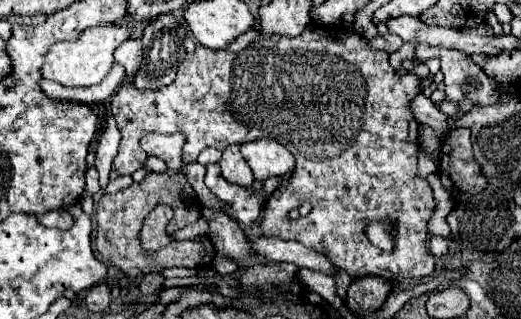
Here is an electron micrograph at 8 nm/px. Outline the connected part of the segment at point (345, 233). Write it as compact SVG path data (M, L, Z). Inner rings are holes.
M308 24L300 36L290 40L282 36L266 38L258 30L252 30L236 38L226 50L210 50L198 44L196 52L186 56L170 86L162 90L138 90L132 82L124 82L112 96L110 112L114 112L122 134L112 164L118 174L138 170L146 160L140 138L148 132L172 134L182 130L186 134L182 154L186 164L196 162L204 148L226 150L232 144L272 138L294 154L296 168L264 204L260 220L264 236L296 240L328 256L352 278L380 276L386 282L400 282L404 278L428 276L434 270L434 256L428 254L428 232L424 234L424 228L436 204L430 184L418 176L418 122L410 110L410 102L422 92L420 76L396 76L388 58L388 52L370 48L360 34L348 32L338 24ZM302 202L310 202L312 210L296 222L288 222L288 210L298 208ZM376 220L392 222L394 250L380 250L368 240L366 226Z

